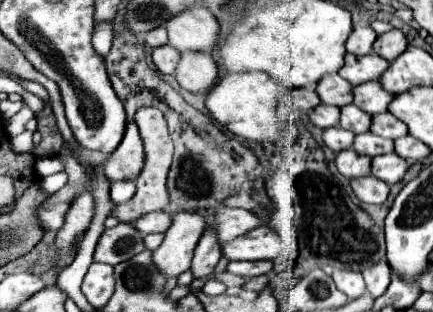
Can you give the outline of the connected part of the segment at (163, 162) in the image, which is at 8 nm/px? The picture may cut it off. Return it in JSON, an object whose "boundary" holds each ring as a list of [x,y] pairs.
{"boundary":[[[140,108],[134,118],[142,138],[144,148],[146,148],[146,164],[138,176],[138,186],[136,194],[132,200],[122,202],[122,204],[114,204],[110,216],[118,218],[120,222],[134,222],[136,218],[154,212],[154,210],[164,210],[168,206],[168,190],[166,190],[166,176],[168,176],[168,168],[172,164],[172,140],[166,128],[166,120],[162,116],[160,110],[156,108]]]}

